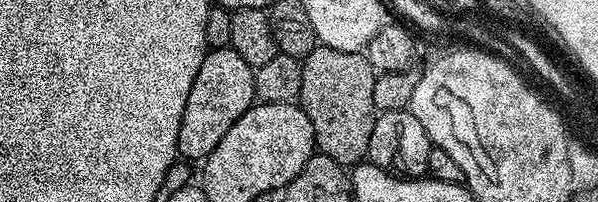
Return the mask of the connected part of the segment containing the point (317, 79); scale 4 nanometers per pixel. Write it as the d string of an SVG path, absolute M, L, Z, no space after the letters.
M319 44L302 61L298 101L314 128L317 152L343 167L353 167L369 154L376 110L372 91L376 72L365 52L345 53Z

